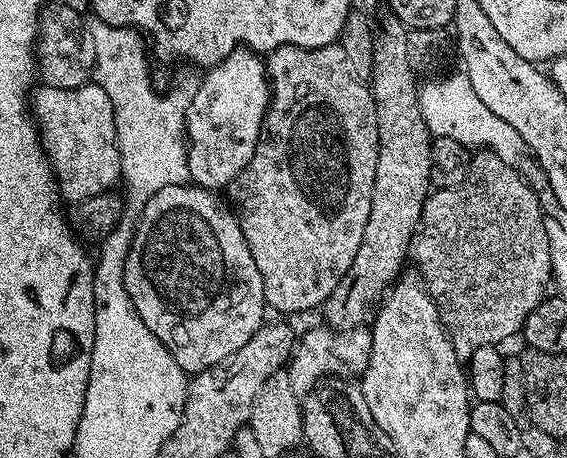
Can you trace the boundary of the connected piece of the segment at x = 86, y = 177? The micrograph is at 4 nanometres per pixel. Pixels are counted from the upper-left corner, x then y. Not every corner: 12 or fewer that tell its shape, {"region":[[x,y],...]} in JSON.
{"region":[[96,84],[38,85],[31,113],[62,199],[121,178],[115,112]]}

